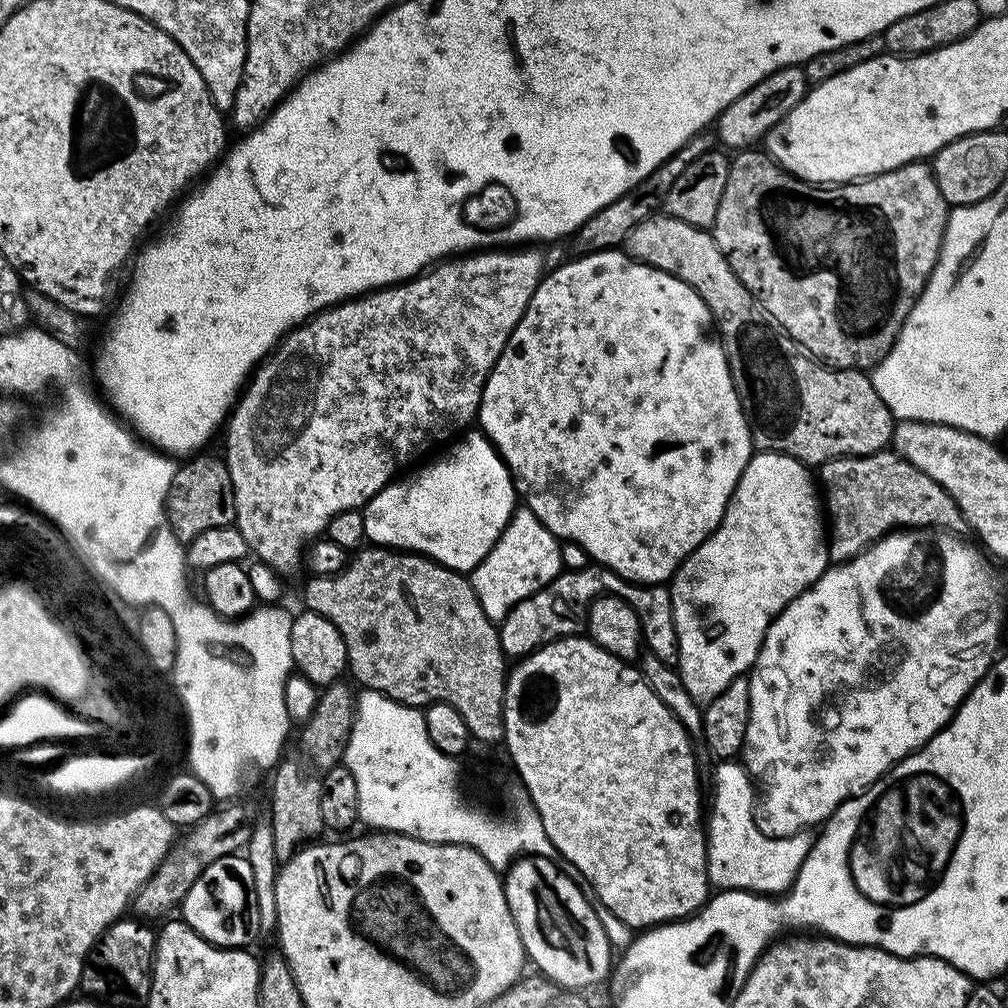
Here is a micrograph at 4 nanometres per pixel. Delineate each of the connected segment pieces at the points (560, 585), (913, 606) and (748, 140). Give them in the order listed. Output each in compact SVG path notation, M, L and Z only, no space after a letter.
M589 566L582 570L561 571L542 590L530 598L518 602L508 612L505 620L499 621L500 645L505 657L519 658L537 652L544 644L561 640L564 636L579 636L588 623L588 607L597 596L611 594L620 596L638 614L645 637L656 640L654 655L662 662L675 665L680 659L678 630L674 626L672 594L664 584L633 584L615 576L609 568Z
M897 530L889 532L870 547L857 551L851 558L836 562L798 598L791 600L772 620L766 630L758 658L753 662L748 676L750 686L750 722L746 722L746 738L742 763L758 789L756 825L762 834L778 838L792 836L796 832L811 829L811 824L820 826L836 811L836 807L853 794L879 780L904 757L924 747L953 716L961 702L968 696L994 663L996 643L1000 640L1000 619L1004 616L1004 596L992 577L992 568L984 561L985 553L975 543L967 544L961 535L941 535L940 544L931 540L923 531Z
M793 66L790 68L780 68L774 74L762 78L760 84L755 84L746 94L742 94L726 110L722 110L714 121L714 136L717 141L725 144L725 149L748 150L767 137L768 131L782 118L786 118L805 103L810 91L810 85L804 76L803 67Z

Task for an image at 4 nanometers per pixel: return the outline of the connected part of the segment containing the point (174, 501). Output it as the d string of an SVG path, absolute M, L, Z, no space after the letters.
M197 455L175 469L172 487L168 489L166 507L168 523L187 542L198 538L202 530L214 530L218 526L232 526L236 522L234 506L234 482L230 482L230 470L223 459L216 456Z

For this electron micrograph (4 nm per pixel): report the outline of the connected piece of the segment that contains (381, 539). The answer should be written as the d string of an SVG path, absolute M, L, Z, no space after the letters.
M483 434L467 436L460 438L465 440L455 441L456 448L450 449L448 456L426 465L417 476L412 476L409 480L389 482L376 497L364 505L362 511L366 522L366 537L373 545L423 554L437 564L445 564L446 567L465 574L471 573L482 562L482 558L490 554L504 527L508 525L508 519L518 507L518 493L512 483L512 476L493 448L492 441Z

